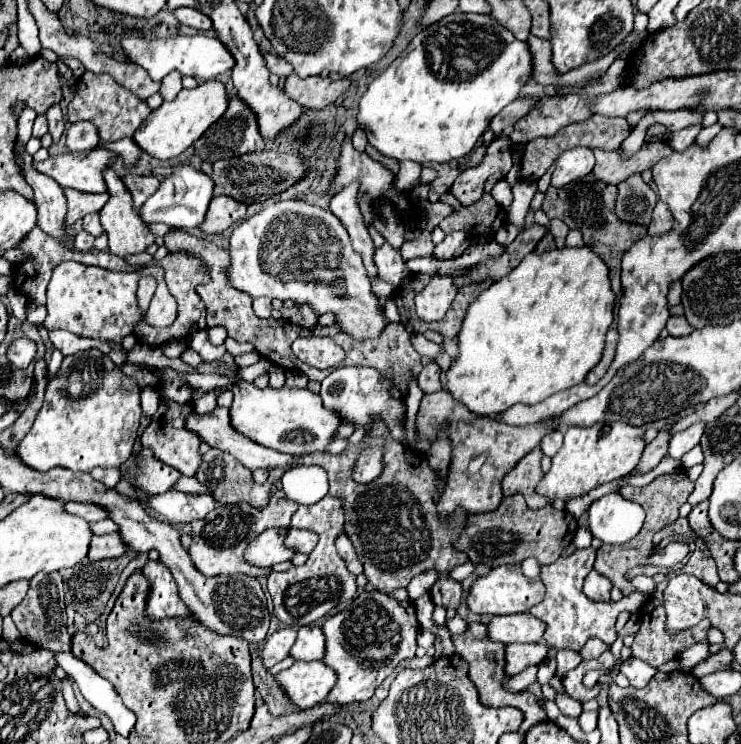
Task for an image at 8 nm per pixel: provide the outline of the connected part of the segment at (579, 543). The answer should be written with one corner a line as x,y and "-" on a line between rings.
580,527
573,537
573,544
577,549
587,548
591,545
593,536
590,529

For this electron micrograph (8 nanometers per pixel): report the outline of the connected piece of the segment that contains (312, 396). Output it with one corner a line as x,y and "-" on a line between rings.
159,368
161,374
161,386
171,382
175,376
181,376
191,384
193,388
215,388
225,386
233,392
233,406
231,406
231,424
235,430
239,430
243,436
251,438
257,444
263,444
267,448
273,448
277,452
285,454
311,454
311,452
327,452
329,444
335,440
339,426
343,424
337,416
337,412
331,412
329,408
323,408
323,400
319,400
319,394
311,390
297,390
297,388
265,388
259,390
255,384
249,384
241,380
239,376
217,376
217,374
191,374
191,372
177,372
173,368

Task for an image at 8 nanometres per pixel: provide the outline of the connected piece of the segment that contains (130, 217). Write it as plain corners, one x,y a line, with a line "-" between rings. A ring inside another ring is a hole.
113,168
105,170
105,182
107,182
107,192
111,194
111,200
101,208
99,216
101,216
103,230
109,234
109,252
119,258
145,252
155,242
155,236
149,232
147,224
139,218
139,214
133,210
133,200
129,190
125,188
125,184
121,182
121,178
115,174

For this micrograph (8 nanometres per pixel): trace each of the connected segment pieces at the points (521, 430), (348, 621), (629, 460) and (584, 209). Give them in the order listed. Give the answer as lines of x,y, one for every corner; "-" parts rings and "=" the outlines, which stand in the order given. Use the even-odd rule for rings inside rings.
443,386
443,390
435,392
435,394
425,394
423,400
421,400
421,408
417,412
417,428
421,434
425,434
429,440
433,440
433,434
435,434
435,428
443,422
443,420
449,420
451,424
451,442
453,442
453,454
451,454
451,466
449,466
449,476
447,476
447,488
443,492
443,496
447,496
449,500
453,500
457,506
463,506
467,508
469,514
481,514
481,512
493,512
501,500
503,500
503,488
501,488
501,480
503,476
527,454
531,452
539,442
541,438
551,432
553,428
549,426
543,426
543,424
529,424
529,426
507,426
507,424
501,424
489,416
475,416
473,412
469,412
467,406
459,404
451,392
447,392
447,388
-
469,464
481,464
479,470
471,472
469,470
=
361,592
347,608
329,616
323,622
323,632
327,640
325,664
337,672
337,684
329,692
327,702
331,704
351,704
365,702
373,696
375,688
397,668
405,658
415,656
419,622
415,612
407,610
395,598
383,592
-
395,622
399,642
395,644
=
597,422
593,426
569,426
561,450
553,456
553,466
539,482
537,492
549,500
569,500
605,482
627,476
639,464
645,450
645,430
627,422
=
591,172
583,180
577,180
575,184
567,184
563,188
549,186
547,192
545,192
543,210
545,210
545,214
549,218
559,218
569,228
577,228
577,230
583,232
585,244
595,248
595,252
607,262
607,266
611,270
613,292
615,292
617,298
621,298
621,290
623,290
621,282
619,282
621,256
627,252
627,248
631,248
631,244
635,244
637,240
641,240
647,234
647,228
637,226
637,224
627,224
627,222
619,220
615,216
615,206
613,204
615,204
613,186
611,184
603,184
603,180
595,180
595,176

